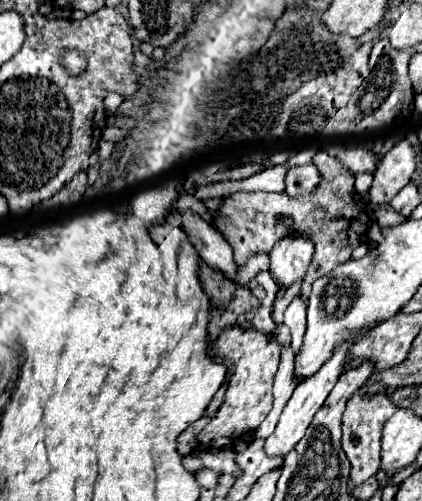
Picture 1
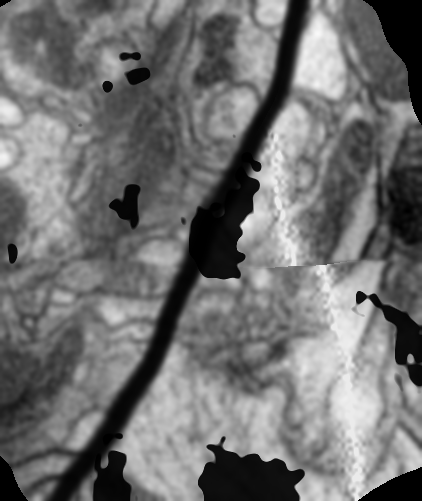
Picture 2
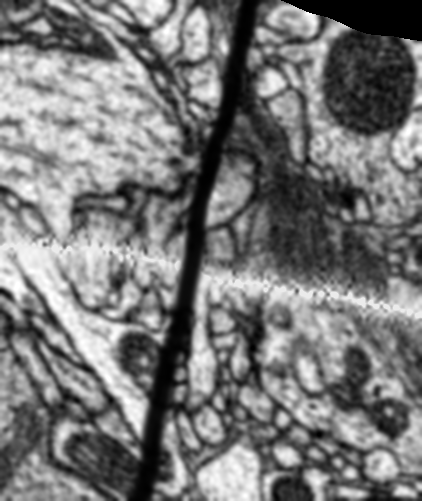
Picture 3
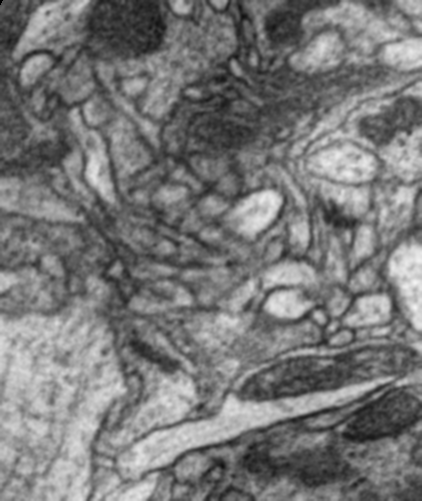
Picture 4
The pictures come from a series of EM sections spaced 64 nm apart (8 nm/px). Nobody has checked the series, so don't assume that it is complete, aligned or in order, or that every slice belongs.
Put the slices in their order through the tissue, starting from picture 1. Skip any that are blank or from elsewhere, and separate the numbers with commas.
1, 3, 2, 4

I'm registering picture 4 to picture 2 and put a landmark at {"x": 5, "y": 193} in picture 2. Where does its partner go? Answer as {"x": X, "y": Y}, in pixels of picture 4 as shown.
{"x": 159, "y": 26}

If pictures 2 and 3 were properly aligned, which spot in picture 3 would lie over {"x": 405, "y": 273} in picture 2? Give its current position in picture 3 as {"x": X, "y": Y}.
{"x": 82, "y": 392}

